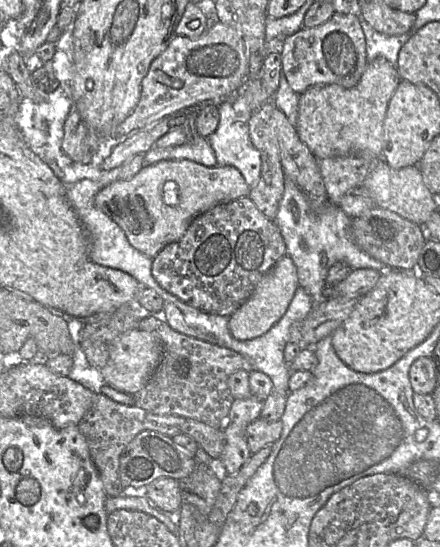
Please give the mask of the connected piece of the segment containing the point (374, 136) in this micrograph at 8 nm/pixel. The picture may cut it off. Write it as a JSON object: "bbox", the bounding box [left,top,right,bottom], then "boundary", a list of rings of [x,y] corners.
{"bbox":[295,57,401,159],"boundary":[[[384,57],[367,63],[359,82],[352,88],[337,84],[314,86],[299,95],[295,126],[300,140],[316,159],[351,155],[382,158],[383,123],[389,101],[401,78]]]}

